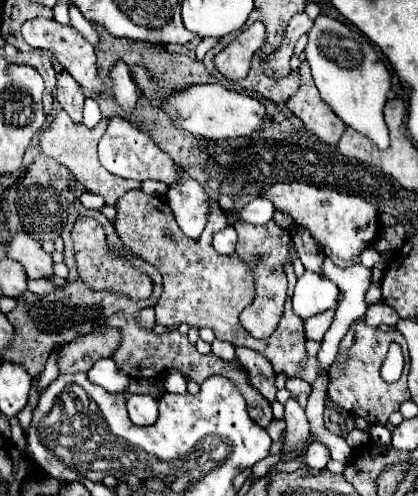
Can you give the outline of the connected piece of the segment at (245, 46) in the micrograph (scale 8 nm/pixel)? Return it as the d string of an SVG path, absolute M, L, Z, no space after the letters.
M254 22L250 28L246 28L236 40L232 40L220 54L216 54L214 58L214 64L218 68L220 74L226 74L228 80L242 80L246 74L248 74L248 68L250 68L250 58L252 54L264 44L264 26L260 22Z

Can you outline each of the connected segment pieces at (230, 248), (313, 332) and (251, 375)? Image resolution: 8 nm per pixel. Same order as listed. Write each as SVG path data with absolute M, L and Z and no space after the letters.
M226 226L218 234L214 234L214 250L218 254L230 256L234 254L234 248L236 248L236 230L232 226Z
M336 306L306 320L306 338L308 340L322 340L334 320L334 312L336 312Z
M238 348L238 362L244 366L246 374L248 374L248 382L252 388L256 388L268 402L276 400L276 386L274 386L274 374L272 374L272 366L270 362L246 348Z

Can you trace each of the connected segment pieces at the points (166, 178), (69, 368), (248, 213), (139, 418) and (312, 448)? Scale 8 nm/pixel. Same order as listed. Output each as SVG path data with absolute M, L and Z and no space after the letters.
M114 114L110 118L110 126L106 130L106 134L102 136L100 144L98 144L98 154L100 154L100 162L102 166L120 176L120 178L130 178L130 180L138 180L138 182L144 182L144 180L160 180L160 182L166 182L168 186L172 186L178 178L176 178L176 168L174 168L174 162L168 154L164 154L148 134L144 134L142 130L134 128L130 124L130 120L126 118L120 118L118 114Z
M108 330L104 334L86 334L64 344L58 352L60 374L88 372L92 364L100 358L108 358L120 342L118 330Z
M258 196L240 210L238 218L246 220L246 222L252 222L252 224L264 224L264 222L272 220L274 212L276 210L274 210L272 202L268 198L264 198L264 196Z
M132 394L128 398L128 414L136 426L150 426L158 418L158 402L152 396Z
M312 442L304 454L304 462L314 468L314 470L324 470L326 468L326 462L330 460L330 454L328 454L328 448L326 446L320 446L318 442Z

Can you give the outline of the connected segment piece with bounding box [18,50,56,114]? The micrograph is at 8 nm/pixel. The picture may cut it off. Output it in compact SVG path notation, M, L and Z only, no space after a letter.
M30 50L30 52L20 52L18 54L18 62L30 64L44 78L44 84L46 84L46 92L44 92L44 112L50 114L52 112L52 90L54 90L54 84L56 84L56 70L52 66L50 56L44 54L42 50Z

